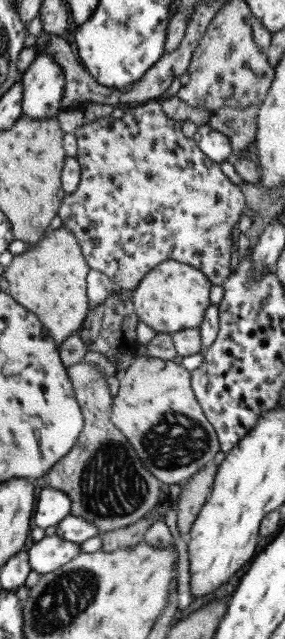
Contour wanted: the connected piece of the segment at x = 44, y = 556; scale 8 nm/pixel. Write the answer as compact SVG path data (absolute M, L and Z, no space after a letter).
M57 534L34 542L28 550L32 571L45 574L62 567L81 554L81 544L66 541Z

